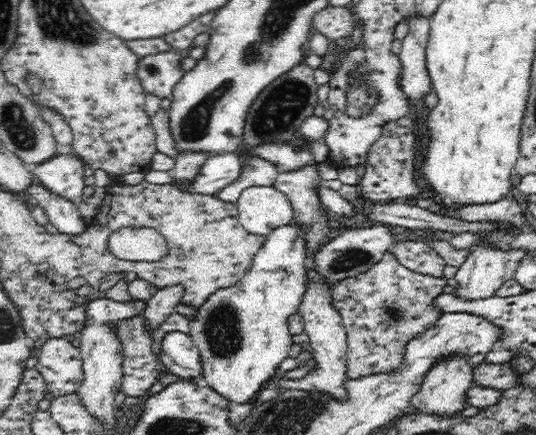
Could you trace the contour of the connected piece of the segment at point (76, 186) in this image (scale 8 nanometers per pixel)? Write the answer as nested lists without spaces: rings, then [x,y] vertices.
[[[75,153],[72,156],[57,156],[32,167],[36,183],[67,201],[77,202],[83,196],[85,176],[83,165],[76,156]]]

